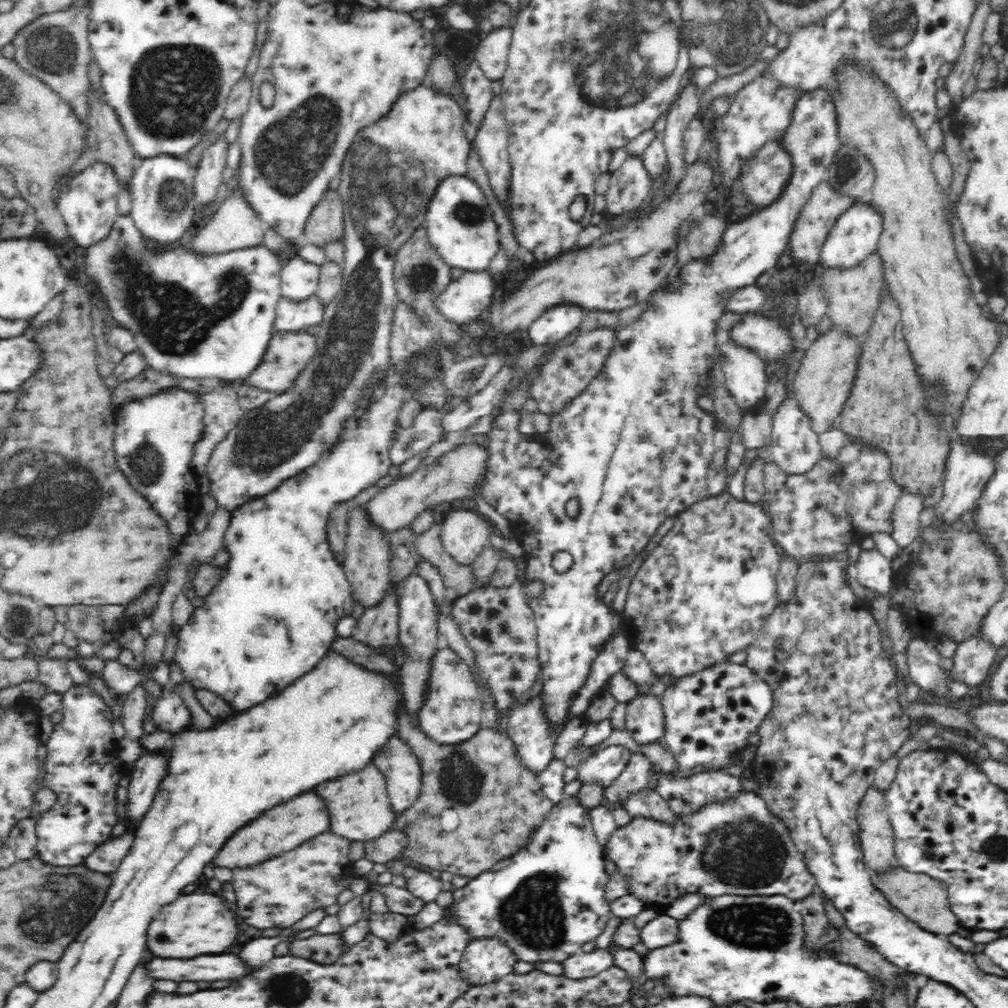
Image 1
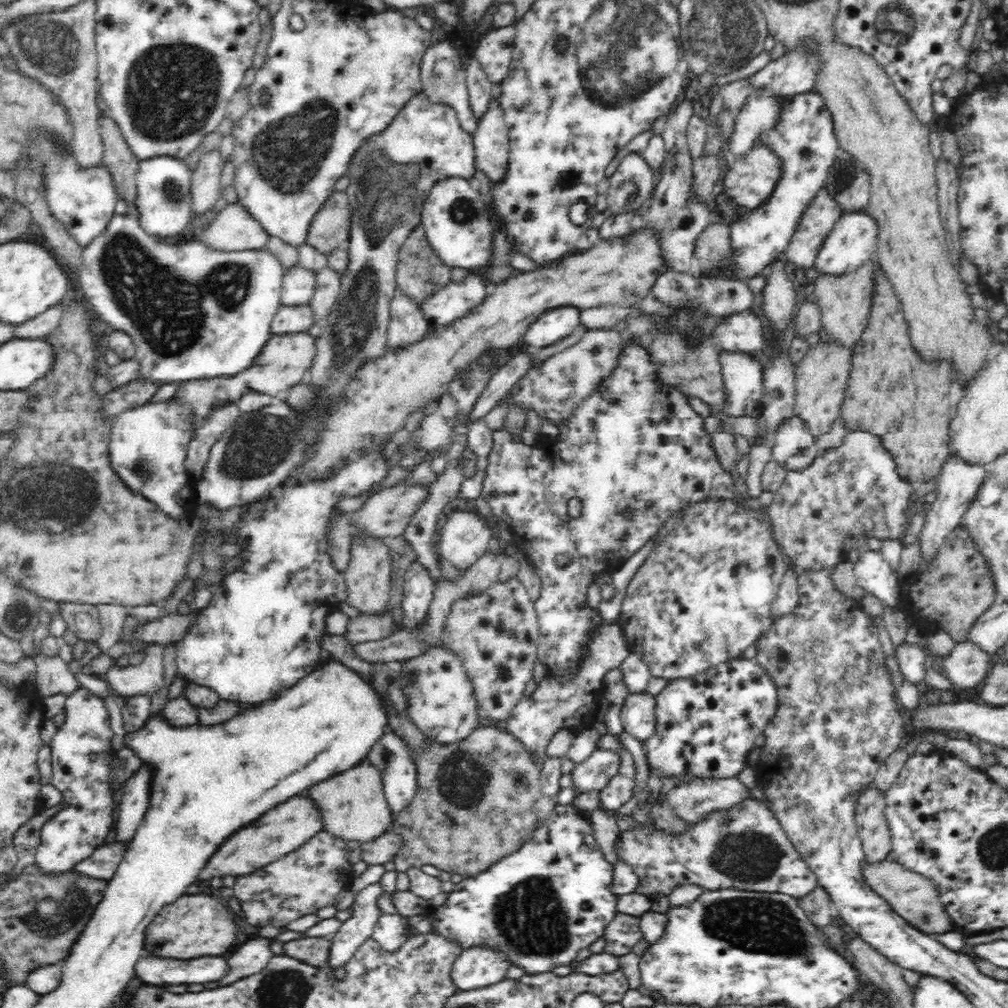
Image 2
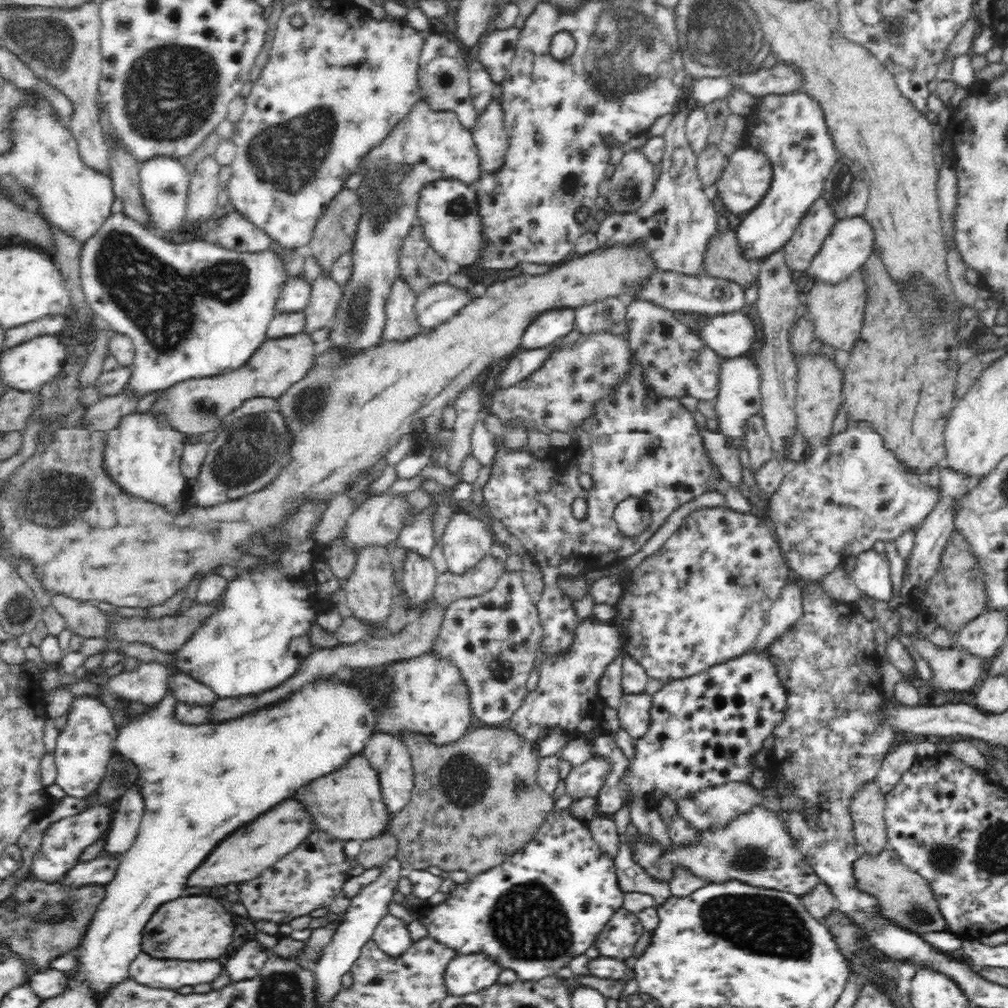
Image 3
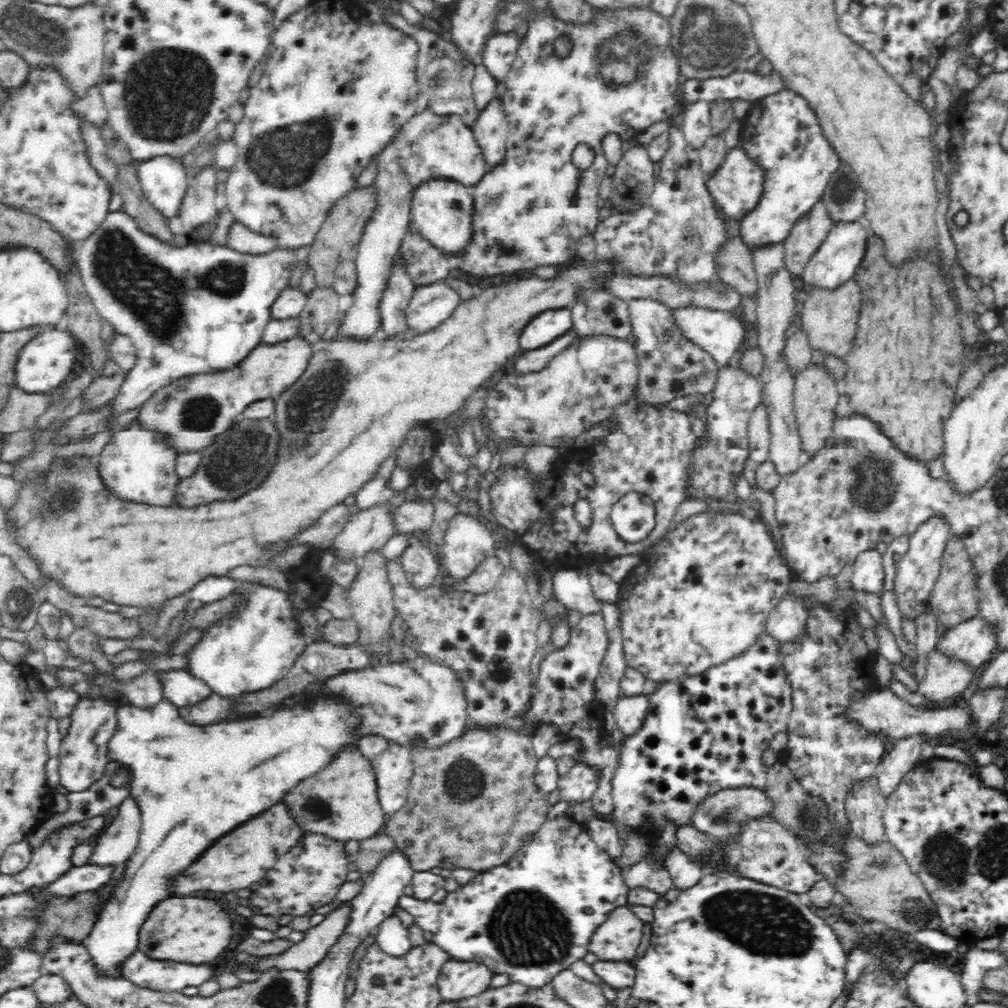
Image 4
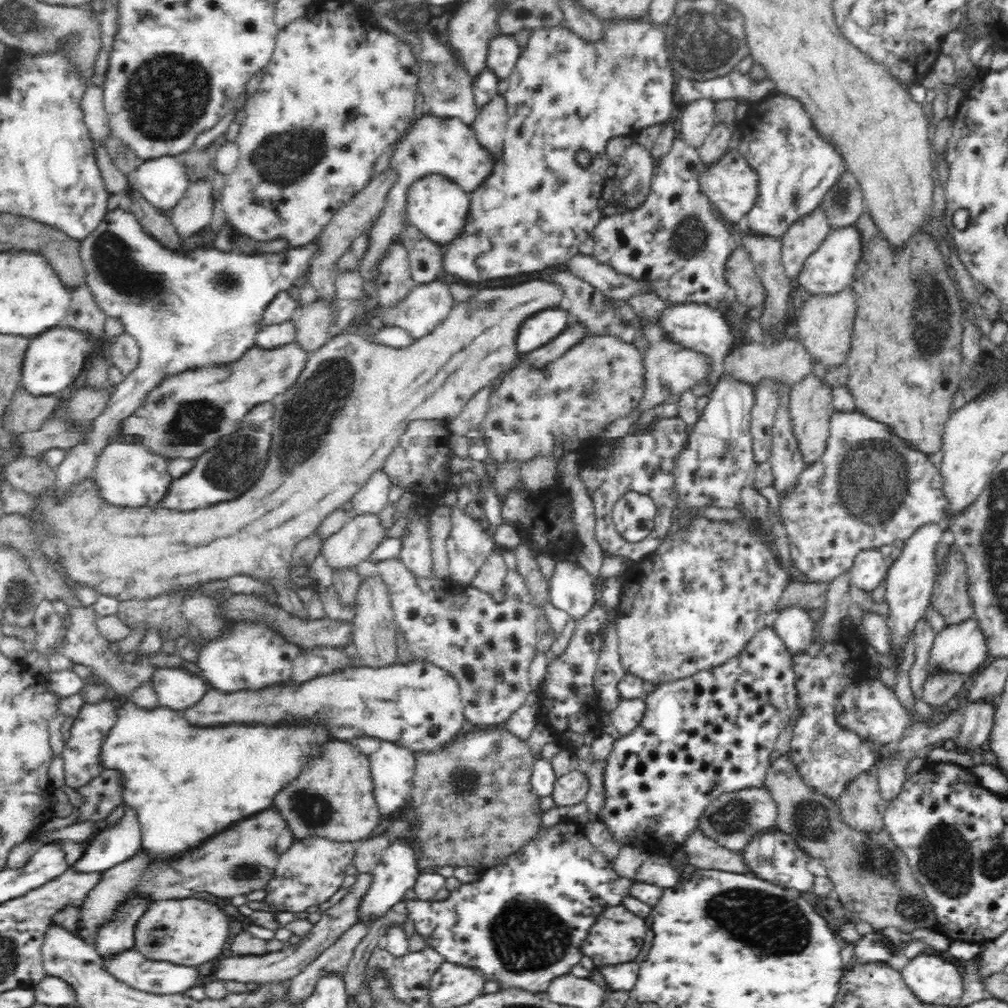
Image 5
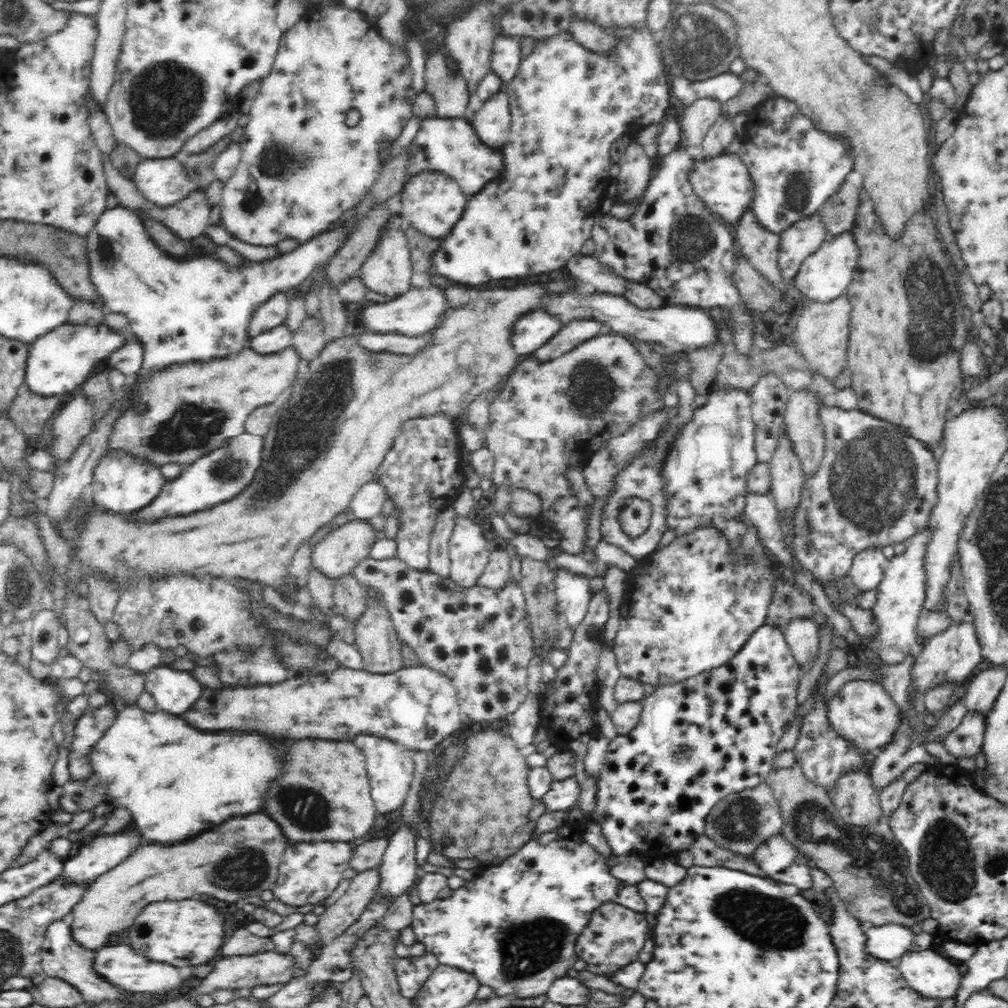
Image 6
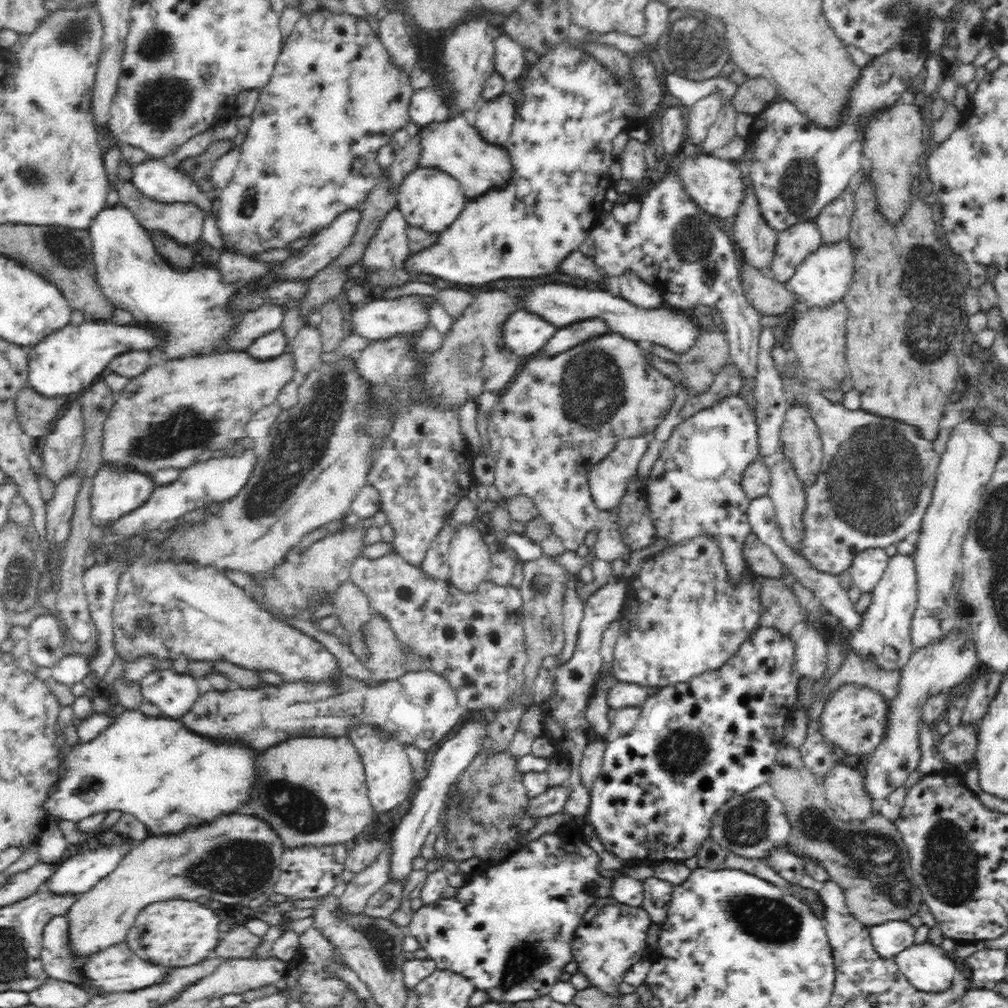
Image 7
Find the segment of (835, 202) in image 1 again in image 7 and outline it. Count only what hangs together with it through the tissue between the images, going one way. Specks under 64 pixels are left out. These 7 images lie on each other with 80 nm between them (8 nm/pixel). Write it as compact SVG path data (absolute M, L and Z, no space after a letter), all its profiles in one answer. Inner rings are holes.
M813 221L798 222L795 226L780 231L773 250L772 260L767 264L767 273L786 285L797 266L822 245L822 237Z

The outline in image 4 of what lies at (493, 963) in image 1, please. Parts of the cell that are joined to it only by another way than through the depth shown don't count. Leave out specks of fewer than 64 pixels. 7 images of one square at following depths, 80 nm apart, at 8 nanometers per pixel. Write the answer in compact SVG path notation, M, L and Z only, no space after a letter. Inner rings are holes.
M446 961L437 974L441 1002L456 1002L478 996L488 989L493 974L479 962Z

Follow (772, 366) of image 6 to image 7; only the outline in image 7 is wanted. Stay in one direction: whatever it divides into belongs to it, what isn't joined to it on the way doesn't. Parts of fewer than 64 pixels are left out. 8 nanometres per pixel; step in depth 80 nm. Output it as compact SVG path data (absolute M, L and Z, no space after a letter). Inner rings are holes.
M726 364L714 378L714 382L705 391L699 392L693 398L688 397L684 406L680 408L682 420L698 414L700 410L712 408L714 404L722 402L724 398L730 398L739 391L741 379L732 364Z

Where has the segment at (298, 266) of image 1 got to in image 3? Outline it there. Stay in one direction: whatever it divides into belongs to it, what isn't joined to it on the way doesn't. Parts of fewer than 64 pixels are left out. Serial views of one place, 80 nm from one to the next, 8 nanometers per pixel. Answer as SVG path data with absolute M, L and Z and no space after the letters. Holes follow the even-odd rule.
M301 275L289 277L277 298L275 314L292 314L306 308L311 295L311 285Z

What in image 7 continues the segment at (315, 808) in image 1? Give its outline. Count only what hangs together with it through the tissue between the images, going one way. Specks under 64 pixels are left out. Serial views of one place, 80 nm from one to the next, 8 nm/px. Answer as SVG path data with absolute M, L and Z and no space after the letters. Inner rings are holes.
M222 814L208 824L188 826L184 830L167 835L149 834L143 841L132 844L129 853L122 858L114 872L100 880L92 890L76 896L66 914L69 922L69 954L74 958L87 958L111 946L124 943L138 913L152 902L194 900L206 896L224 904L246 904L261 894L272 892L279 881L280 863L285 849L276 832L270 830L262 820L234 814ZM220 866L226 866L226 870L220 870ZM196 870L202 874L200 880L190 878ZM220 874L230 880L218 880Z

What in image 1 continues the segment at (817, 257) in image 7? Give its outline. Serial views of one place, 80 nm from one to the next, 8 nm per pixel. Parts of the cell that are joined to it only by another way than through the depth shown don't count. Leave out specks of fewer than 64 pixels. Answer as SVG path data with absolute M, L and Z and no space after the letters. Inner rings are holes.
M854 203L835 222L820 251L820 266L830 269L846 270L858 266L864 258L877 250L879 238L883 232L880 215L869 204Z

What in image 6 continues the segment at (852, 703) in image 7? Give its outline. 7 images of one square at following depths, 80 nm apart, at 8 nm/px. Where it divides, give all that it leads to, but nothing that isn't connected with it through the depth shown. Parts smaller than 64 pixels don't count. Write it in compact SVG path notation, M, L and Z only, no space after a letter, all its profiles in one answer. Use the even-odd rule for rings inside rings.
M852 680L843 684L827 701L830 728L861 754L880 750L894 734L901 710L877 682Z

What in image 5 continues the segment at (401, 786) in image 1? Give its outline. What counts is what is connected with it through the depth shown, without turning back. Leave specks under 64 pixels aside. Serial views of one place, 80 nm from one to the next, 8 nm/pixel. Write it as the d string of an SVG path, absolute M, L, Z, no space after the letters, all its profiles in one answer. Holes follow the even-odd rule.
M361 736L353 742L368 757L373 782L373 795L380 814L389 816L394 811L401 811L413 788L416 753L408 748L398 746L395 742L382 740L381 738Z

